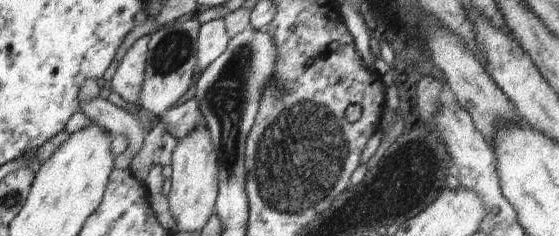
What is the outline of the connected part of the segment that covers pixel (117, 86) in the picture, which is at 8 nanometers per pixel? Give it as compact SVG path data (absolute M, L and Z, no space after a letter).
M145 35L127 50L111 79L111 91L135 105L139 104L149 40L150 36Z

